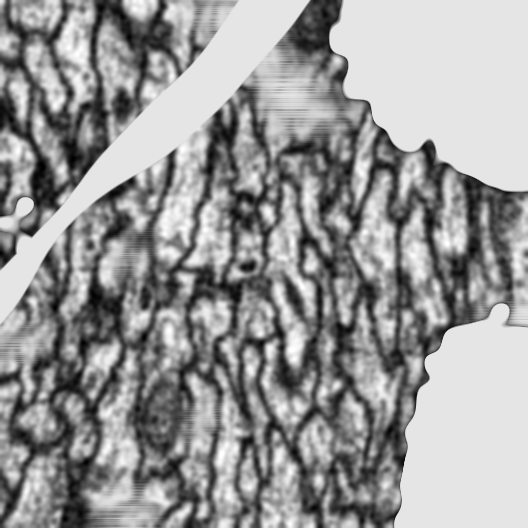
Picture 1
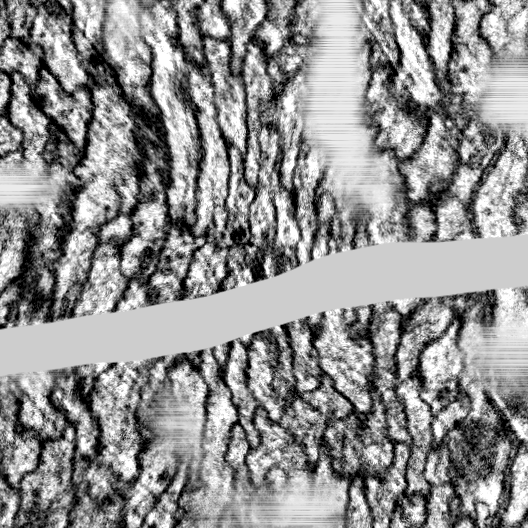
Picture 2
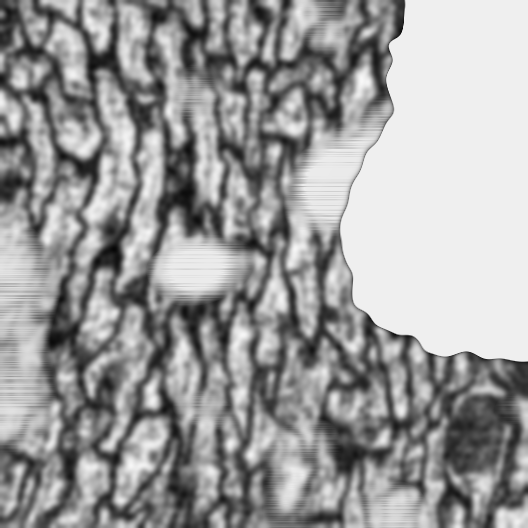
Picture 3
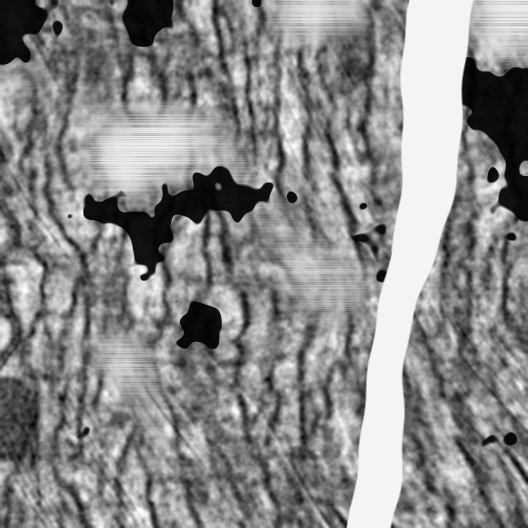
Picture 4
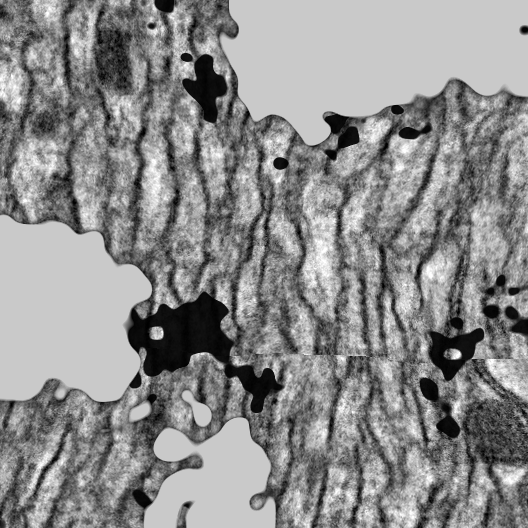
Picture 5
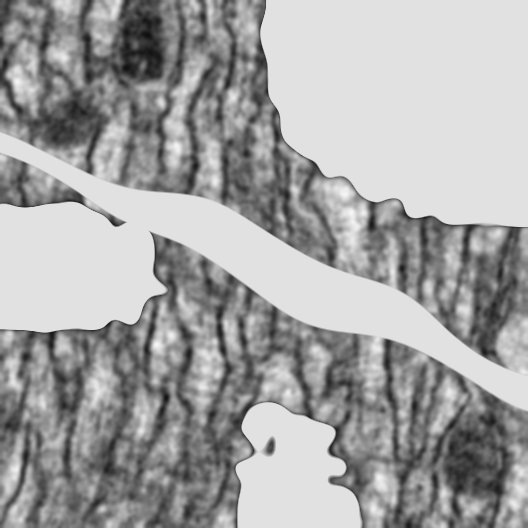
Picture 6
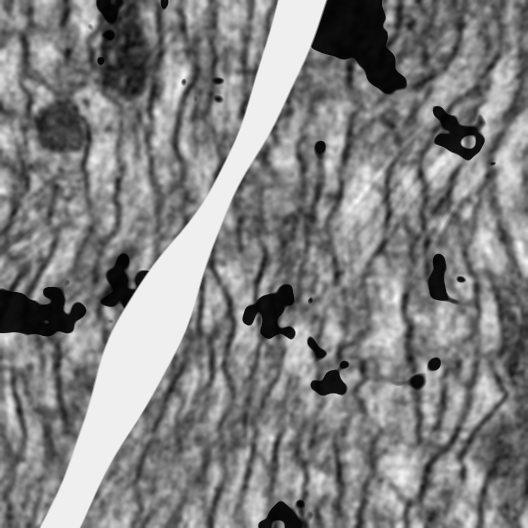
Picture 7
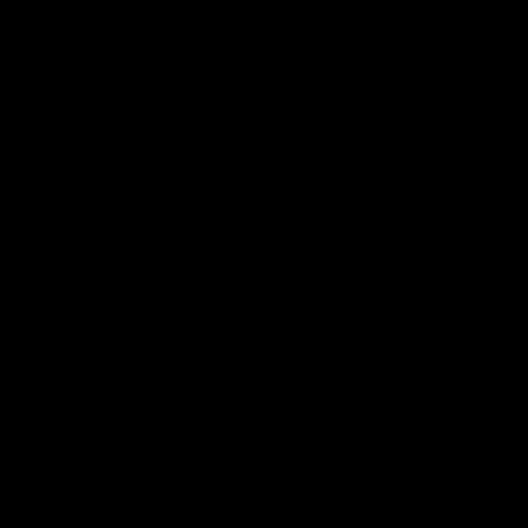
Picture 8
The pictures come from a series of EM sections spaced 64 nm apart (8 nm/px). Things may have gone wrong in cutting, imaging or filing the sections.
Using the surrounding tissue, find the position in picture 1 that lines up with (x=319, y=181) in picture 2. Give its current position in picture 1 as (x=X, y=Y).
(x=353, y=225)

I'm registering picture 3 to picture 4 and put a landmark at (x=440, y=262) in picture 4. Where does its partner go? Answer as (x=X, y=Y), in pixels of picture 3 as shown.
(x=101, y=266)

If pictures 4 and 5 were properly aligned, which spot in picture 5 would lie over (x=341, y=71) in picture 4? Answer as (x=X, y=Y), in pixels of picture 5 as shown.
(x=125, y=76)

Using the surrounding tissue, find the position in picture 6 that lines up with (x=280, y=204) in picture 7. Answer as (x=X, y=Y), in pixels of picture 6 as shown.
(x=258, y=173)

